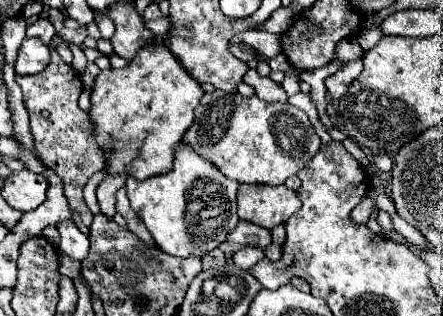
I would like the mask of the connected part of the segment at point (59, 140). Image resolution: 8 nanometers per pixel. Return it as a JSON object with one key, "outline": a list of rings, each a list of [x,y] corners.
{"outline":[[[57,51],[51,53],[51,63],[37,75],[21,75],[17,77],[19,87],[23,89],[25,107],[31,117],[31,133],[35,141],[35,151],[43,159],[45,165],[57,171],[57,175],[65,183],[65,195],[69,207],[81,215],[81,221],[89,227],[93,213],[85,205],[83,187],[91,179],[93,173],[105,167],[105,155],[99,149],[93,137],[93,123],[89,113],[77,105],[77,99],[83,89],[83,81],[79,73],[75,73]]]}

